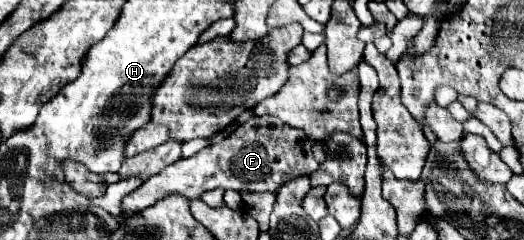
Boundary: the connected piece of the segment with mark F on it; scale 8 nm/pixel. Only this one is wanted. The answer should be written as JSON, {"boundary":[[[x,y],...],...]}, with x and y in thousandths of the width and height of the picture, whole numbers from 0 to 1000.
{"boundary":[[[485,483],[469,517],[454,525],[435,575],[408,608],[393,608],[366,658],[340,667],[313,700],[305,725],[282,742],[263,792],[237,817],[233,883],[256,892],[298,850],[313,817],[344,808],[355,825],[382,825],[385,800],[416,775],[454,800],[527,800],[550,750],[569,733],[592,733],[607,708],[607,675],[595,642],[592,575],[557,525],[523,500],[523,483]]]}

